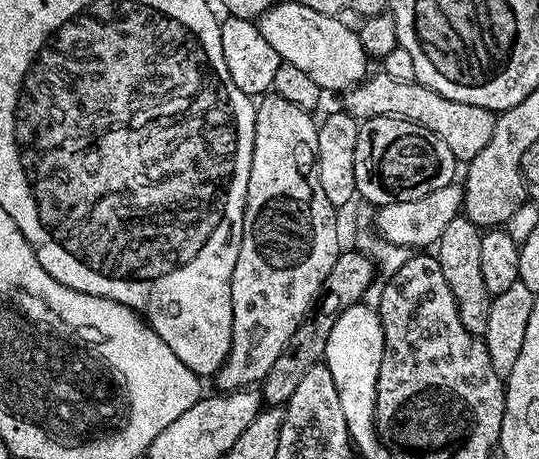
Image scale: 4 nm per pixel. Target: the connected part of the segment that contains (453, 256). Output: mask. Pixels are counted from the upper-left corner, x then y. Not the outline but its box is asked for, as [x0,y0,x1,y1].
[437,214,493,338]

